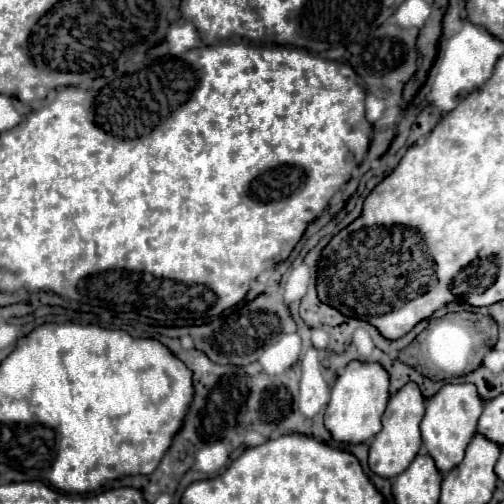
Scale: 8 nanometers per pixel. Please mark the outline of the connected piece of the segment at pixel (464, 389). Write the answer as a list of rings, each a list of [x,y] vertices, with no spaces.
[[[444,384],[438,390],[438,394],[428,398],[426,414],[420,422],[420,432],[422,432],[422,444],[428,456],[434,460],[438,472],[446,474],[462,462],[468,442],[476,434],[476,424],[482,414],[482,404],[484,402],[480,400],[474,384]]]

